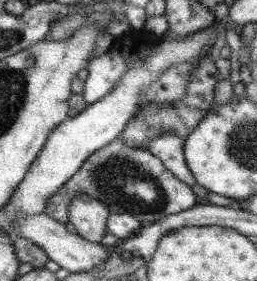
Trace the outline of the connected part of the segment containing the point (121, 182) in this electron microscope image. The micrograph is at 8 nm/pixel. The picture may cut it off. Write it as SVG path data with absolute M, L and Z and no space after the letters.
M117 137L99 150L93 151L75 174L64 183L61 189L48 197L45 215L62 224L68 222L68 209L76 195L84 193L100 200L111 214L127 214L143 226L156 222L159 218L188 210L195 203L195 195L189 187L172 174L157 156L145 148L127 147Z

